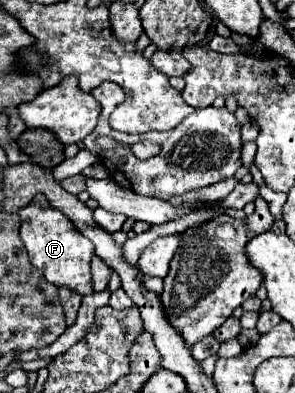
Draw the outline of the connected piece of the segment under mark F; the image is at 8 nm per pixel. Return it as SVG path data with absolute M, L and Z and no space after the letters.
M38 193L30 205L18 211L20 215L20 237L30 255L32 265L38 271L46 271L46 281L56 287L74 289L80 295L92 293L92 277L90 277L90 259L94 255L94 245L78 233L78 229L50 203L42 193Z

